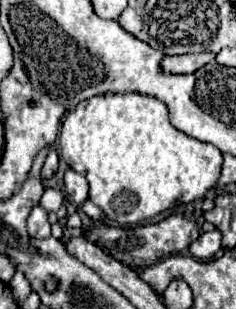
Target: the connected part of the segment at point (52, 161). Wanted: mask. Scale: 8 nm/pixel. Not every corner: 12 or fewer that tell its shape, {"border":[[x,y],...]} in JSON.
{"border":[[56,151],[48,153],[40,179],[50,179],[58,171]]}

